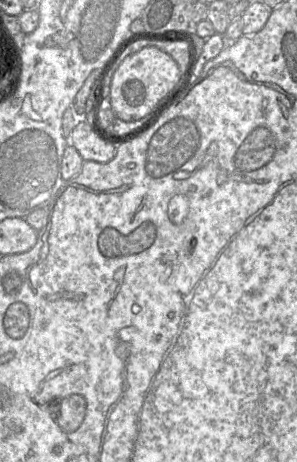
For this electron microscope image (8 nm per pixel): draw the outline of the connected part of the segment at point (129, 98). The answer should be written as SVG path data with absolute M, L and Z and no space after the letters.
M147 46L127 57L116 68L111 80L110 100L114 113L125 121L143 117L175 85L179 74L172 56L156 47Z

